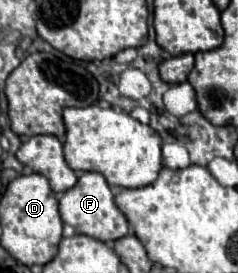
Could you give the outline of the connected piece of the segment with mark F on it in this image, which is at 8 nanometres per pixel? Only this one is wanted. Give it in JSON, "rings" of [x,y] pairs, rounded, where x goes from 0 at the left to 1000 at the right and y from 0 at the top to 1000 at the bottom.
{"rings":[[[353,630],[328,652],[328,674],[269,703],[269,718],[252,725],[252,791],[261,813],[294,821],[328,857],[361,857],[429,886],[496,879],[538,857],[538,806],[479,747],[479,711],[462,703],[437,645],[412,630]]]}

